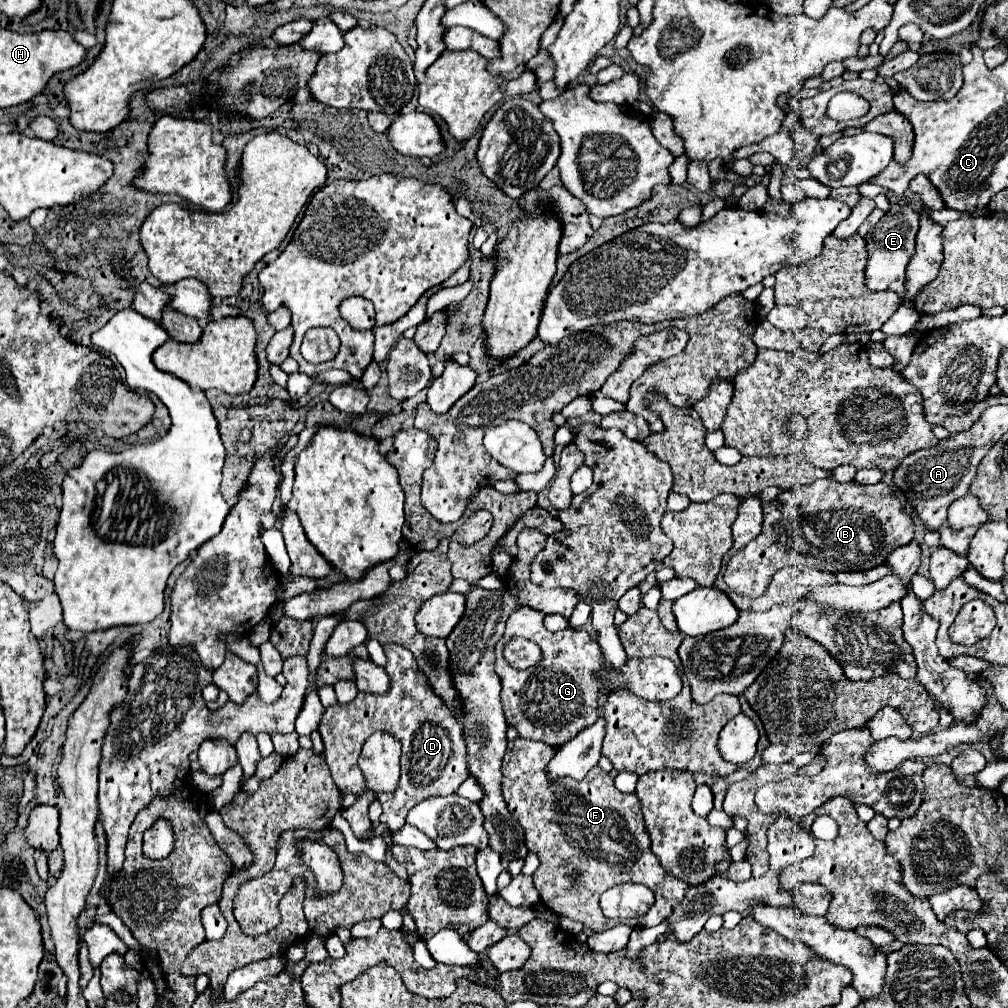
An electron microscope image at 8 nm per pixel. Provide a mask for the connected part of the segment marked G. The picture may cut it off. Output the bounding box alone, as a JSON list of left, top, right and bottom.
[496,606,602,746]

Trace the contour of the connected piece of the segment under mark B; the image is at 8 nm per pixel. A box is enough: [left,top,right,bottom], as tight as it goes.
[724,480,914,596]

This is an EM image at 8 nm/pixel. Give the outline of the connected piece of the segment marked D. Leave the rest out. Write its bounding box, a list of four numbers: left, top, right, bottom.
[318,644,468,830]

